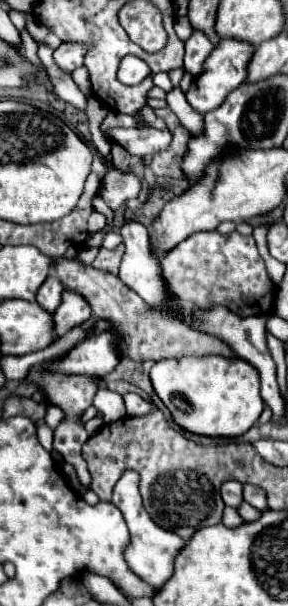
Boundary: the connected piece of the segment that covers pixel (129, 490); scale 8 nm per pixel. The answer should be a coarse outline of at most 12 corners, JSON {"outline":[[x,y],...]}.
{"outline":[[126,470],[112,504],[130,528],[130,570],[160,588],[184,540],[144,510],[140,474]]}

